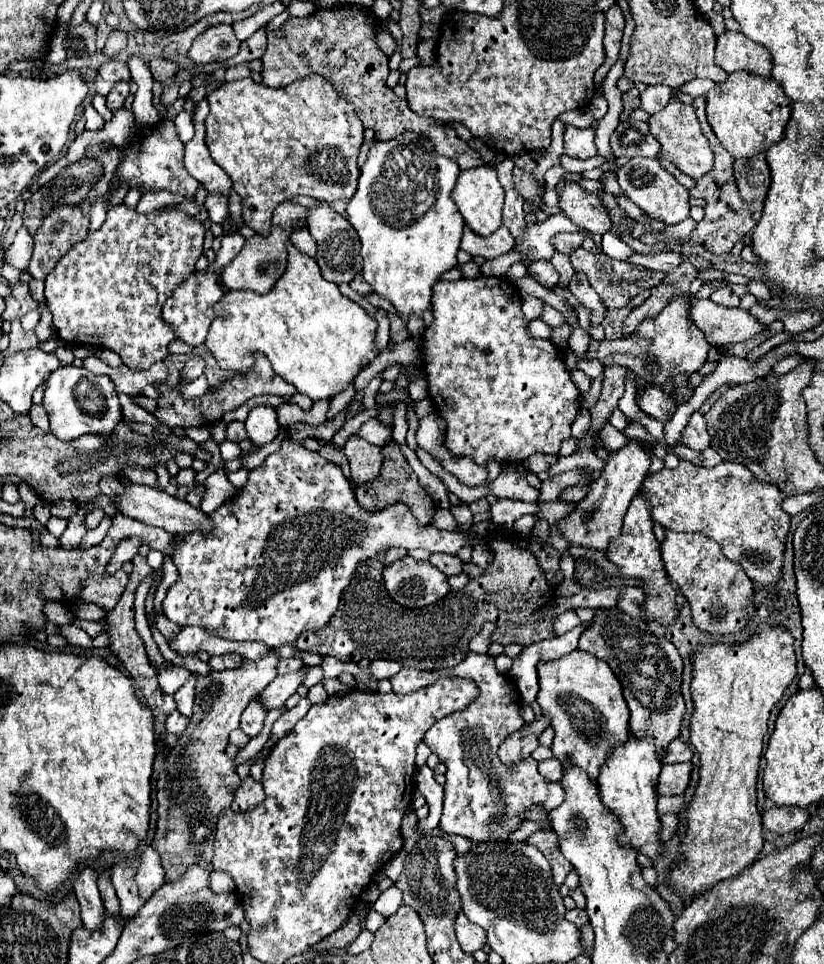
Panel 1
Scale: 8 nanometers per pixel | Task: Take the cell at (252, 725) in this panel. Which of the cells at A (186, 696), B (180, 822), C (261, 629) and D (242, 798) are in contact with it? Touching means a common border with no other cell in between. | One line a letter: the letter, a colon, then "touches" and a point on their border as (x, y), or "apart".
A: apart
B: touches (245, 708)
C: apart
D: apart

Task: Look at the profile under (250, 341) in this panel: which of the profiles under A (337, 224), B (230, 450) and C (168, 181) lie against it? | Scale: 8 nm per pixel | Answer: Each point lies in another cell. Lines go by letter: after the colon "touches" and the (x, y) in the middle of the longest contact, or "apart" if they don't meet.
A: touches (323, 276)
B: apart
C: apart

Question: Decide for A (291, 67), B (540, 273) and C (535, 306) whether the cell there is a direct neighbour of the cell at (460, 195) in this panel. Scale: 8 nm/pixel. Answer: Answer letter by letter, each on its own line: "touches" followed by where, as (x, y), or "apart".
A: touches (473, 167)
B: apart
C: apart

